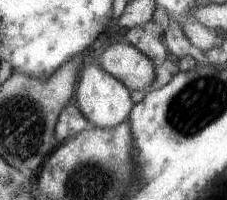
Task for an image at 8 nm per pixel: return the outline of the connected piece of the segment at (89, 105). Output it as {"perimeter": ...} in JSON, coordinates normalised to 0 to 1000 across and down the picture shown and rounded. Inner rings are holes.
{"perimeter":[[[396,310],[388,330],[366,325],[361,350],[335,430],[335,525],[383,580],[388,605],[410,610],[419,635],[502,635],[573,590],[590,525],[555,420],[489,380],[423,310]]]}

